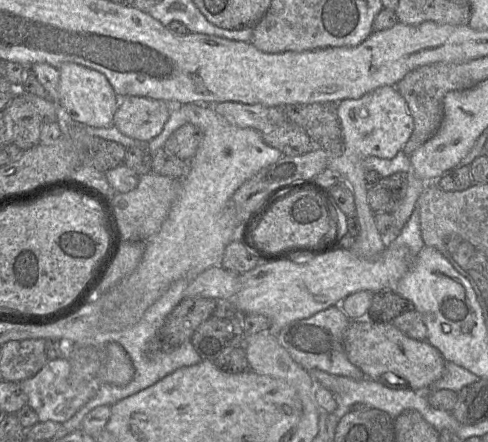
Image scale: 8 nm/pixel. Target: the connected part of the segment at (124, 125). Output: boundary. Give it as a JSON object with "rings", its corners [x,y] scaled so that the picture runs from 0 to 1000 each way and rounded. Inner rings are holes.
{"rings":[[[285,217],[248,219],[232,283],[258,308],[305,321],[330,301],[352,242],[332,226]]]}

